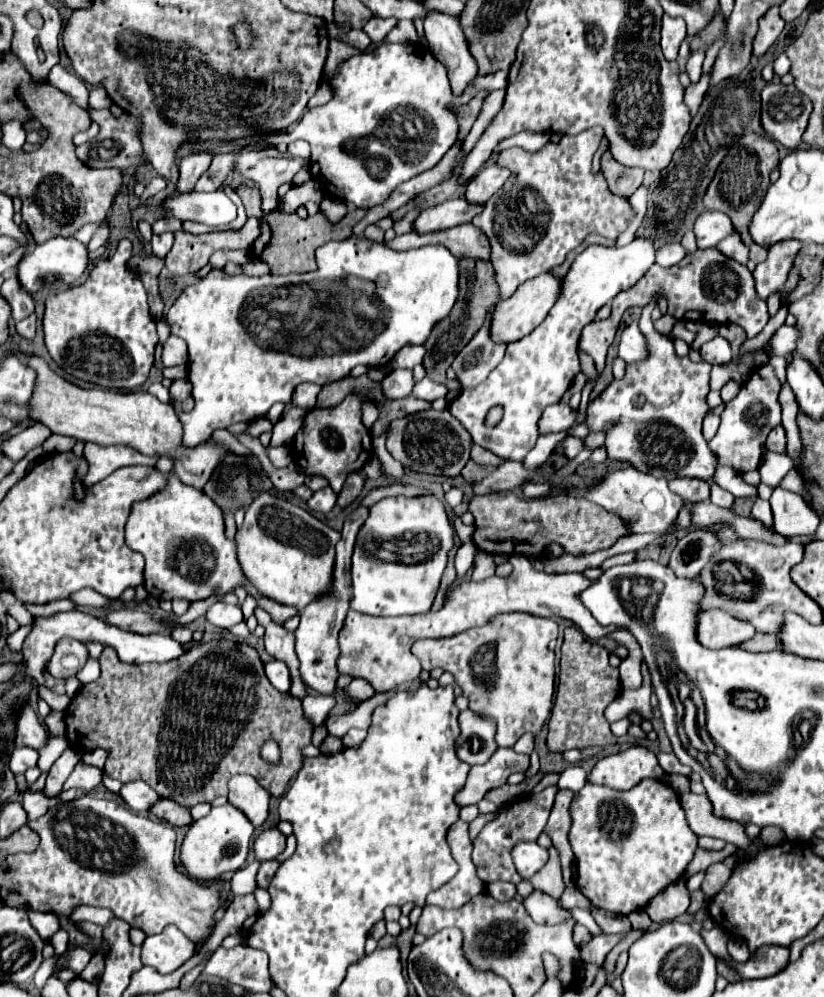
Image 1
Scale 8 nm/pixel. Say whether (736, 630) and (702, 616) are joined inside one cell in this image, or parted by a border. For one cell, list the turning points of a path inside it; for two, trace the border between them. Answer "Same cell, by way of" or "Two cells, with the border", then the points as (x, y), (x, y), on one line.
Same cell, by way of (717, 629)

